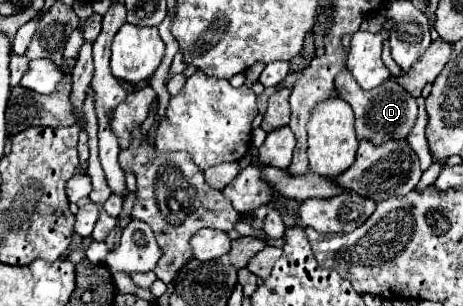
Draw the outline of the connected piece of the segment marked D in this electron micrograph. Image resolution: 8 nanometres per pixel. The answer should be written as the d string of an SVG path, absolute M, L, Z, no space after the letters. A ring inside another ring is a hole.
M342 68L336 76L336 88L340 88L342 100L346 100L356 114L356 134L360 140L374 140L374 144L382 144L382 140L406 140L408 138L416 122L418 106L412 96L406 96L406 92L402 92L398 84L394 84L394 78L388 78L376 90L362 90L356 84L354 76L350 76L350 72Z

